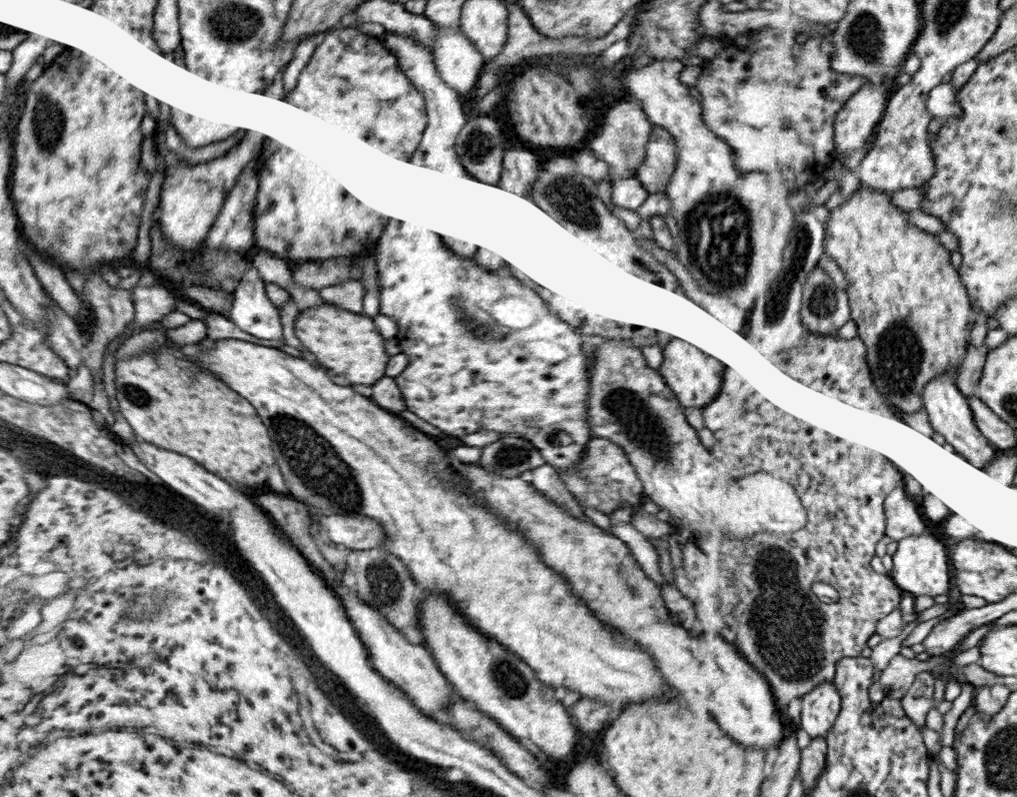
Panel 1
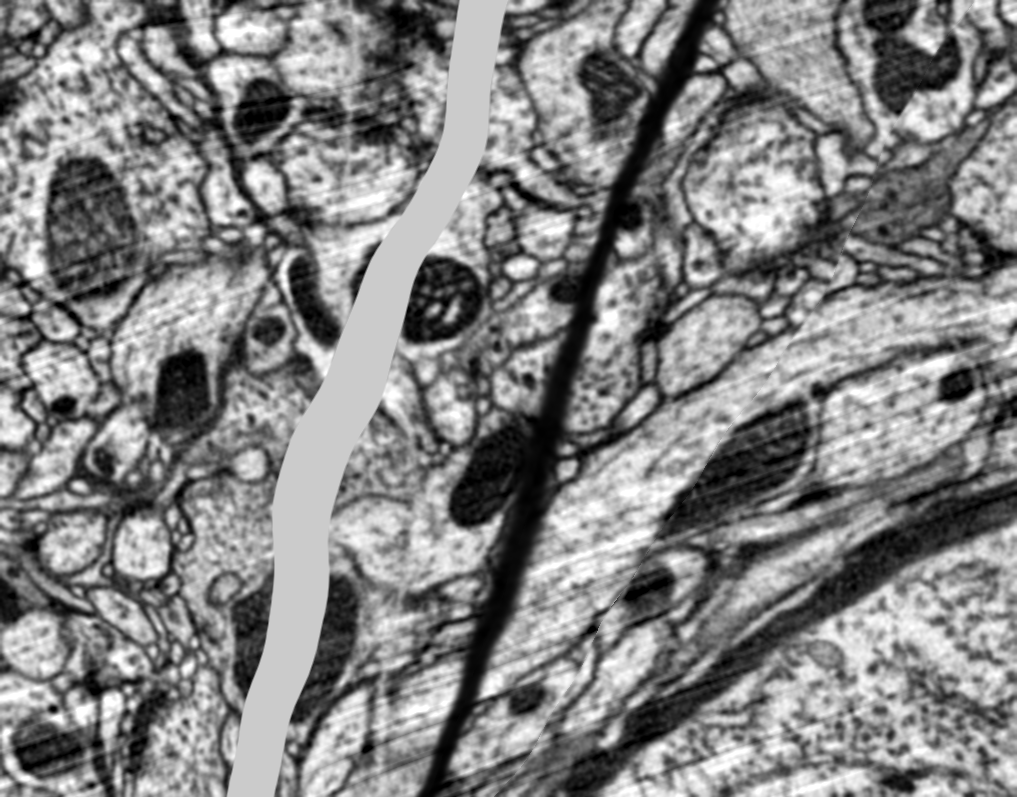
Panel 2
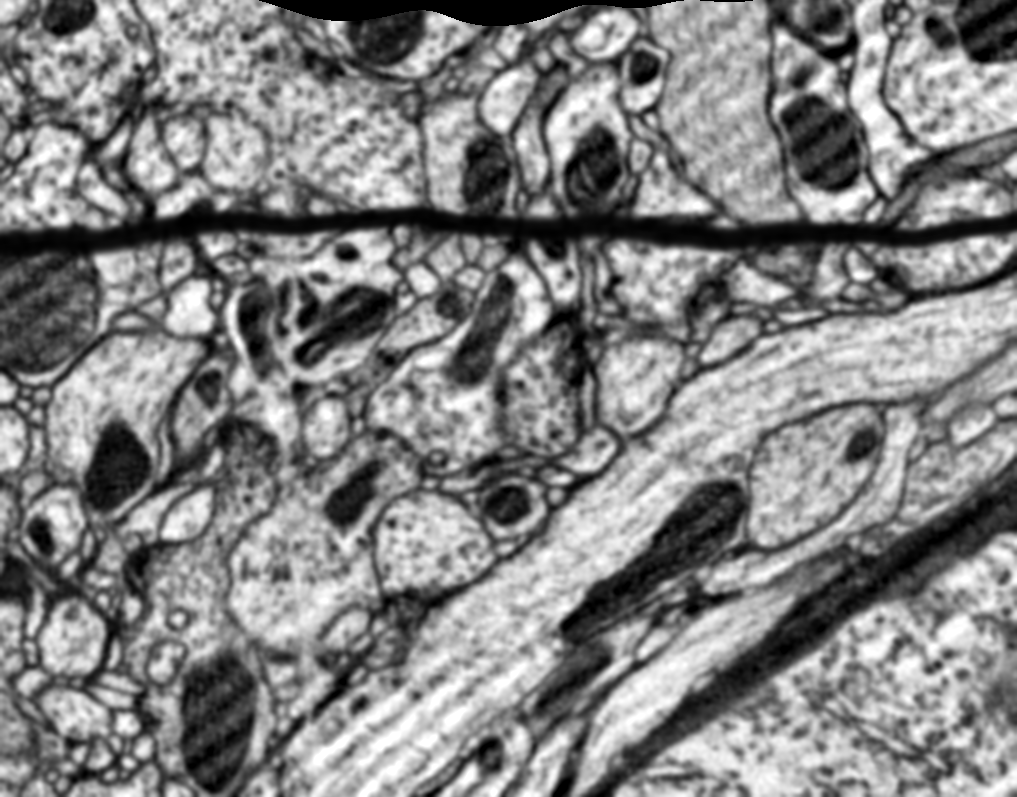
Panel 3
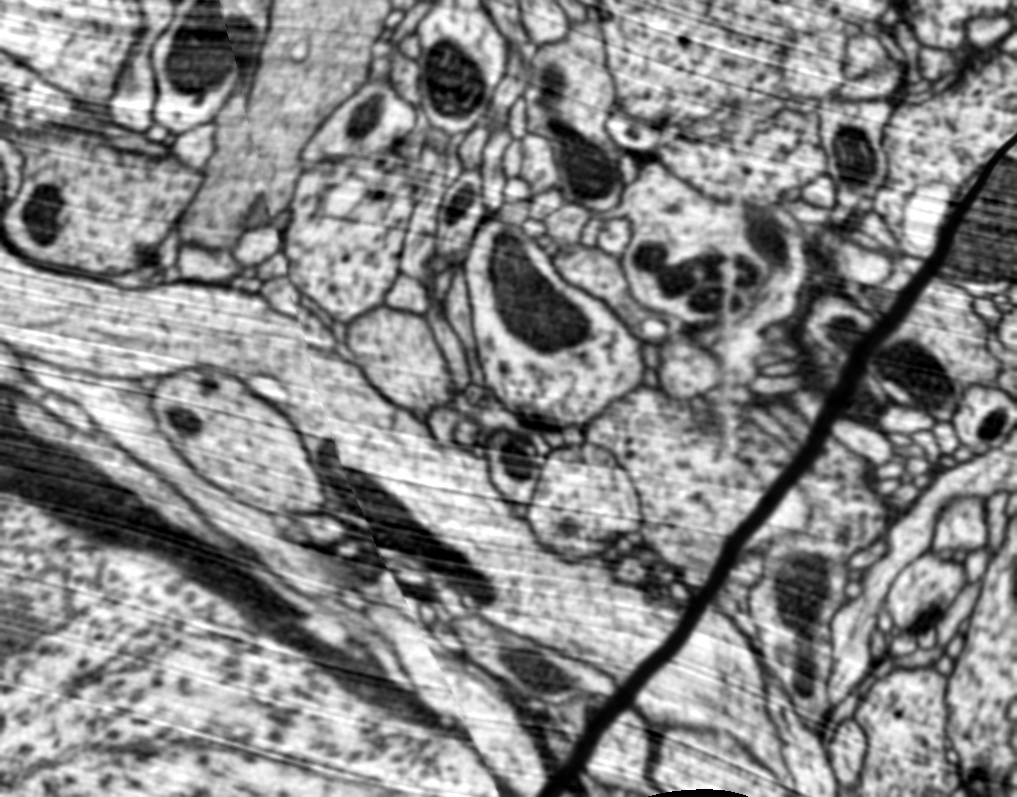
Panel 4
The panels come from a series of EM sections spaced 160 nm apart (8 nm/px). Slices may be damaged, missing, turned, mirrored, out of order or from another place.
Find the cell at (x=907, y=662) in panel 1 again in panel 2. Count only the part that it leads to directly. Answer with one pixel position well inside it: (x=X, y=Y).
(x=99, y=650)

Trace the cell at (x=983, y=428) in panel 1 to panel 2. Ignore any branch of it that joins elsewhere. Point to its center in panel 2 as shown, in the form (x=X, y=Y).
(x=47, y=472)

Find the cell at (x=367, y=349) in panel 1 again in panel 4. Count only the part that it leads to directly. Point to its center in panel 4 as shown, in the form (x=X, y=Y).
(x=399, y=358)

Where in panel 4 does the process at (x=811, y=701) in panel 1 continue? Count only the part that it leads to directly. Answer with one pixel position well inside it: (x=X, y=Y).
(x=846, y=755)

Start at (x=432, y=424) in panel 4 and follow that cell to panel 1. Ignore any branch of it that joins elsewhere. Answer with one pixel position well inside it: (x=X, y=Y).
(x=383, y=393)

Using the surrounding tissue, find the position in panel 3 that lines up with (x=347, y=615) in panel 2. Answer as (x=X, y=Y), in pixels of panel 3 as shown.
(x=252, y=657)

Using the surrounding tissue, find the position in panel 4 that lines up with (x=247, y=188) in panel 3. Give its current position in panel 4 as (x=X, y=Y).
(x=784, y=89)

